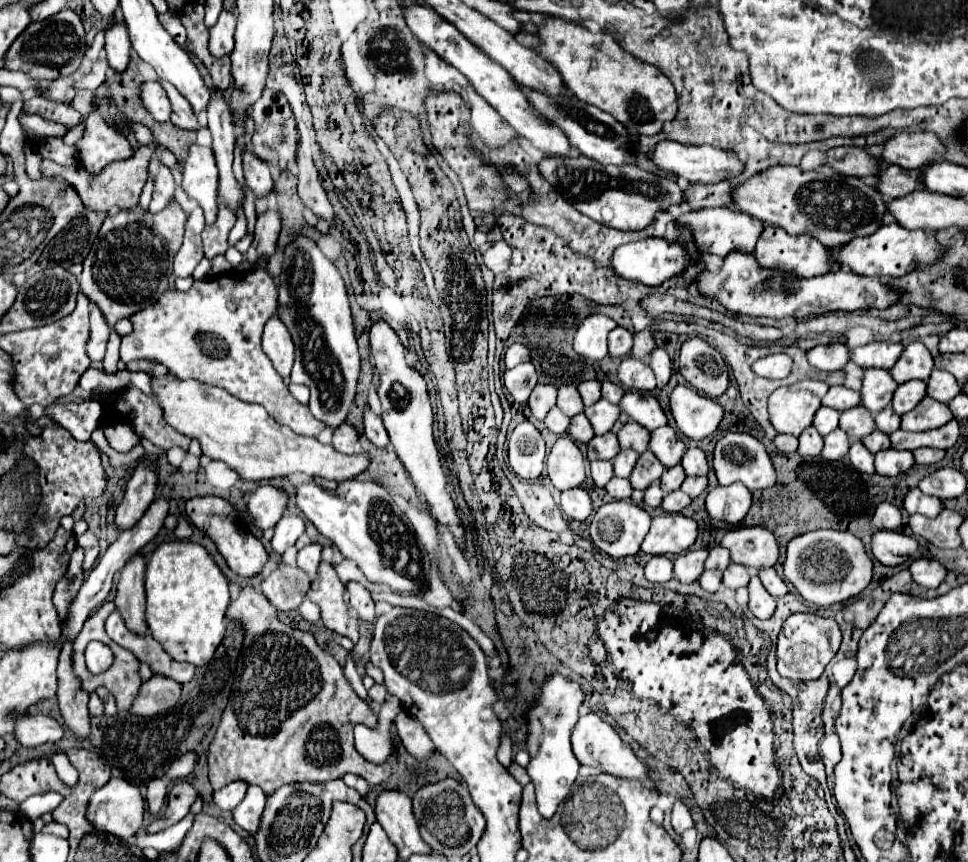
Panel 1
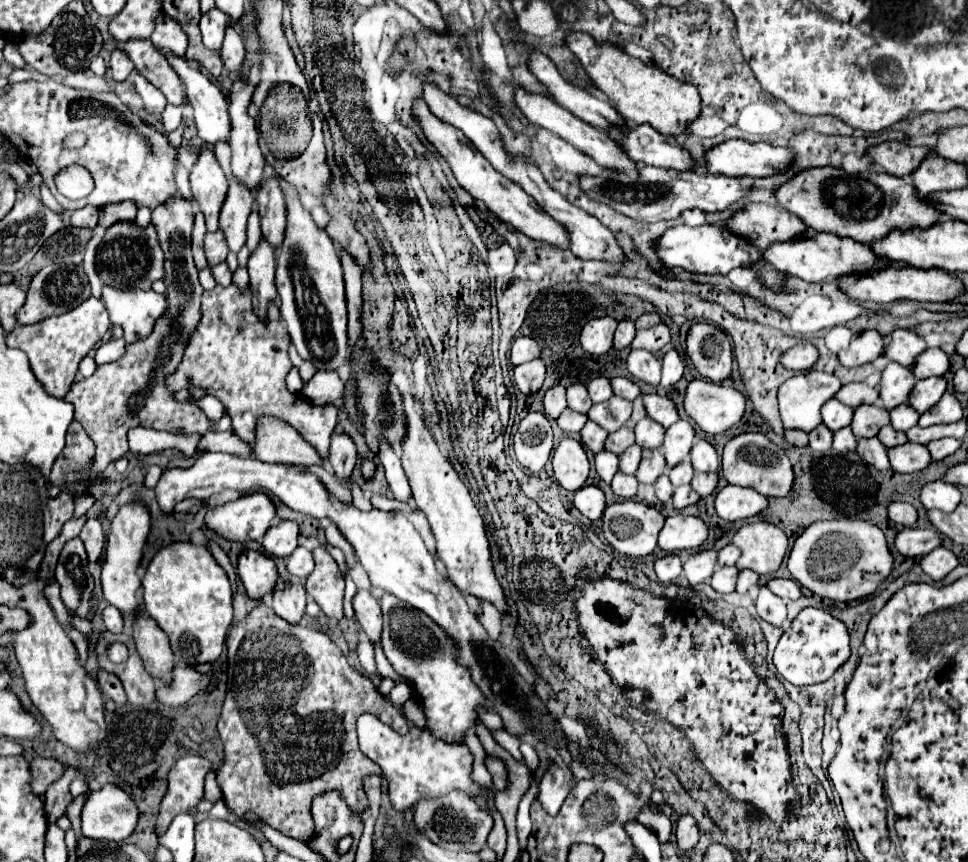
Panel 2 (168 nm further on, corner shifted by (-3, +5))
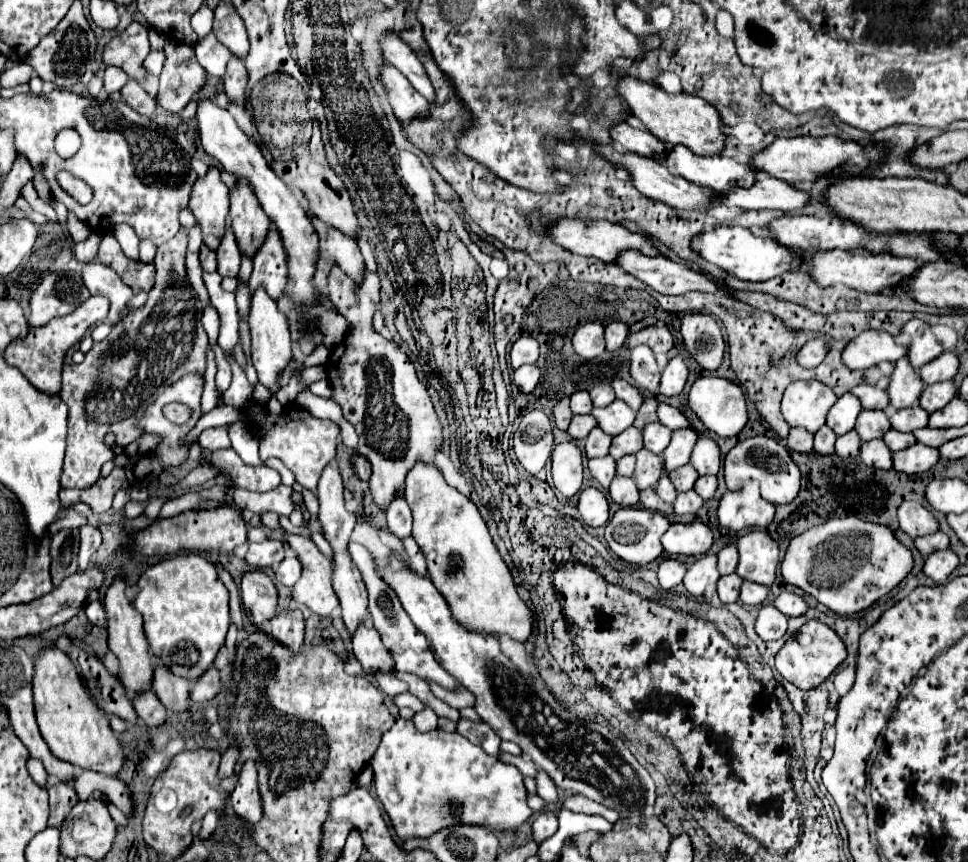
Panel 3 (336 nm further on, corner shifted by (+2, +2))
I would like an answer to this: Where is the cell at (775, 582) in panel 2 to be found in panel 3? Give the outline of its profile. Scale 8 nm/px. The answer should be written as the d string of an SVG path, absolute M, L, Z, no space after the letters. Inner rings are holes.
M783 591L777 599L775 599L775 603L773 603L785 617L801 617L801 615L805 615L807 613L807 603L799 597L799 595L795 595L795 593L791 593L791 591Z

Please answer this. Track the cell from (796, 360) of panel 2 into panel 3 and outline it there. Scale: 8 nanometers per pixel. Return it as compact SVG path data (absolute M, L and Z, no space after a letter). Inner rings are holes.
M819 337L819 339L807 341L797 353L797 359L803 367L817 367L827 357L827 351L829 351L829 343Z

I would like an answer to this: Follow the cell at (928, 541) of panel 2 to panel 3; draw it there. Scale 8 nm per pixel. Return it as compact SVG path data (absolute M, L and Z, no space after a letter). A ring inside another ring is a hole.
M941 531L933 533L933 535L925 535L921 539L915 539L915 547L921 551L923 557L931 555L933 551L939 551L939 549L949 549L949 537Z

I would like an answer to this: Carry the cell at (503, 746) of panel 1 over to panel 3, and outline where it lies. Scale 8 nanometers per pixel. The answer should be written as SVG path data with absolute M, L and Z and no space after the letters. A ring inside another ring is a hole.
M429 683L431 691L435 697L439 697L441 701L449 703L451 707L455 709L461 709L461 707L471 707L473 705L473 695L469 695L467 691L461 691L459 683L455 685L455 689L447 689L447 687L441 687L439 683Z

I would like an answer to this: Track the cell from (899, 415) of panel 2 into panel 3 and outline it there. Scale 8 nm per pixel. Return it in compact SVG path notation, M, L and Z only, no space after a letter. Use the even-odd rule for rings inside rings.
M917 405L917 407L907 407L901 411L895 411L891 415L891 425L893 425L893 429L907 433L907 431L915 431L919 427L927 427L927 419L929 419L929 413Z

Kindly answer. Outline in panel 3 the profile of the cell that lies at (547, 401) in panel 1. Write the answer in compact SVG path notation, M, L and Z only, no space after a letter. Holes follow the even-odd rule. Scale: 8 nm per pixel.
M569 397L561 399L561 401L555 405L553 415L555 415L555 423L557 423L557 427L559 427L561 431L567 431L569 423L571 423L571 417L573 417L571 407L569 407Z

